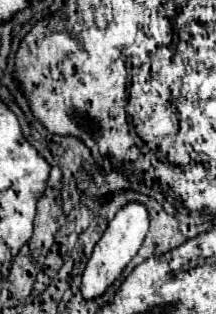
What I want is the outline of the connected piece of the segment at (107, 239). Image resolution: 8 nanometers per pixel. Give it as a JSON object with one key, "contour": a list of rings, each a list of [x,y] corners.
{"contour":[[[127,202],[109,222],[107,230],[103,232],[101,240],[95,244],[93,254],[87,262],[87,268],[83,272],[83,284],[81,284],[81,292],[85,298],[97,298],[101,296],[123,272],[123,268],[127,266],[127,262],[137,254],[137,250],[143,244],[143,238],[149,230],[149,210],[143,202]]]}

